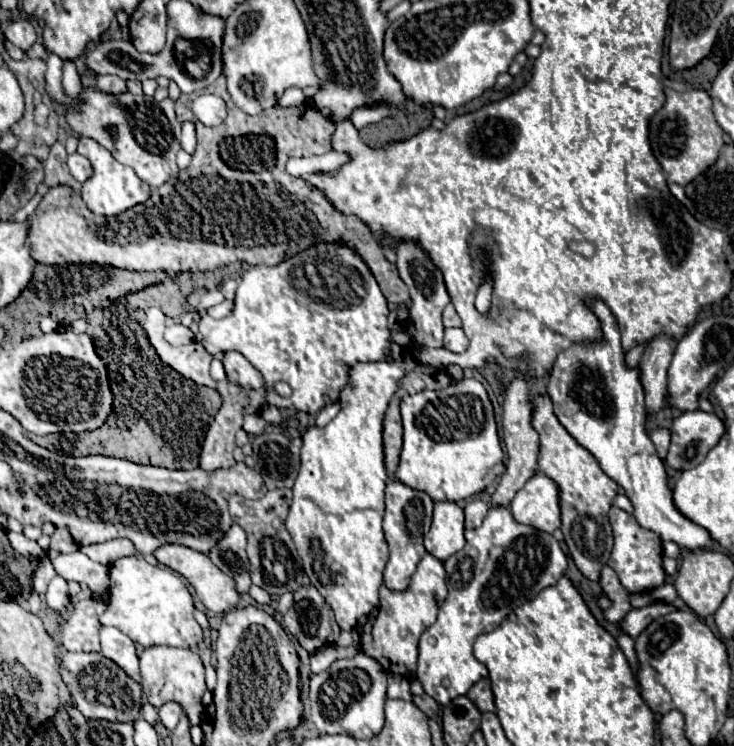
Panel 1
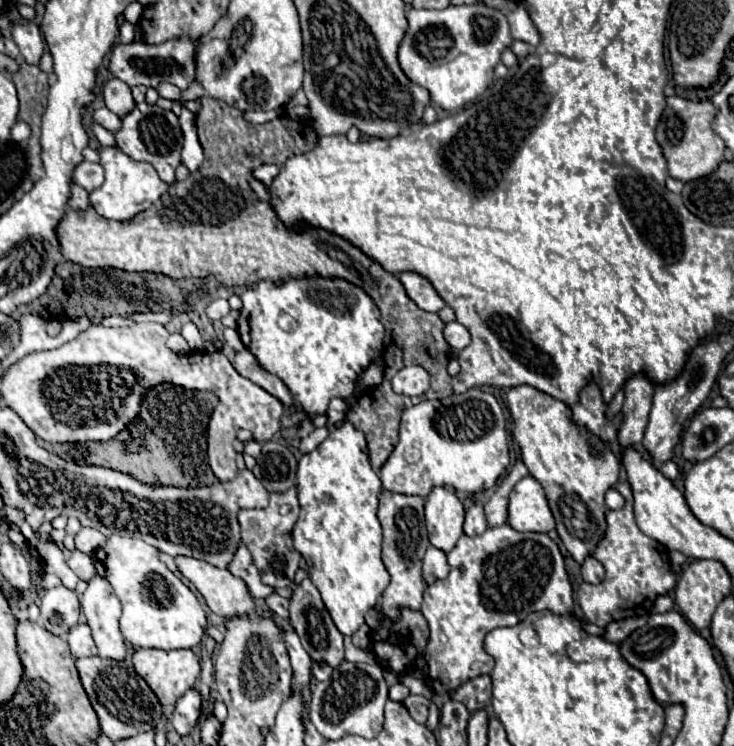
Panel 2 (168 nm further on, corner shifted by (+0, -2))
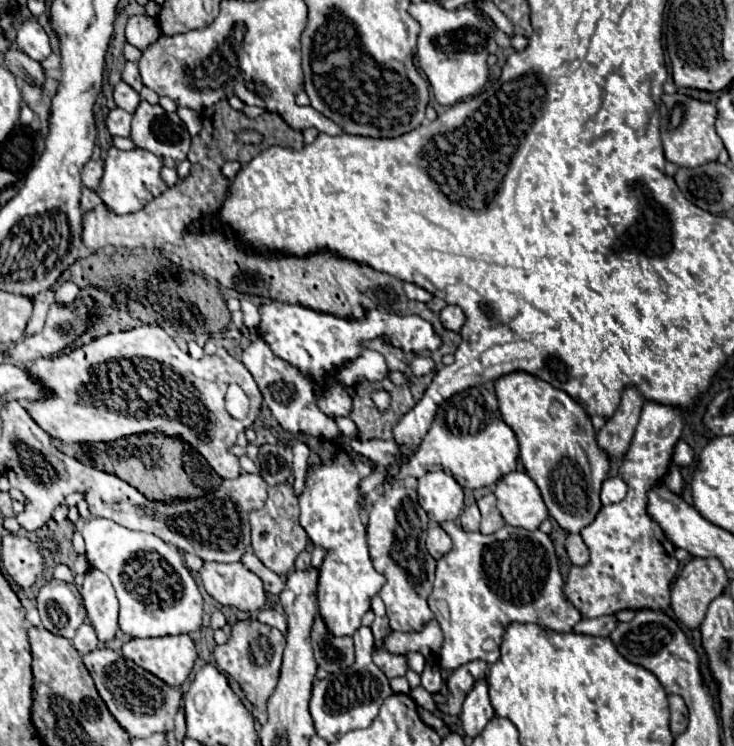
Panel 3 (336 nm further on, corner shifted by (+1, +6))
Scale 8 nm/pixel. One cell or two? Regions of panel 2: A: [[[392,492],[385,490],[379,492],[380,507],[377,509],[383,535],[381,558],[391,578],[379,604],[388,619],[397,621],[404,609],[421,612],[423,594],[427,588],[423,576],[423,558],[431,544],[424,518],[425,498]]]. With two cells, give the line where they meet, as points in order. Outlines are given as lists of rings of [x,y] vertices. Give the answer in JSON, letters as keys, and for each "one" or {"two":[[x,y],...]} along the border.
{"A":"one"}

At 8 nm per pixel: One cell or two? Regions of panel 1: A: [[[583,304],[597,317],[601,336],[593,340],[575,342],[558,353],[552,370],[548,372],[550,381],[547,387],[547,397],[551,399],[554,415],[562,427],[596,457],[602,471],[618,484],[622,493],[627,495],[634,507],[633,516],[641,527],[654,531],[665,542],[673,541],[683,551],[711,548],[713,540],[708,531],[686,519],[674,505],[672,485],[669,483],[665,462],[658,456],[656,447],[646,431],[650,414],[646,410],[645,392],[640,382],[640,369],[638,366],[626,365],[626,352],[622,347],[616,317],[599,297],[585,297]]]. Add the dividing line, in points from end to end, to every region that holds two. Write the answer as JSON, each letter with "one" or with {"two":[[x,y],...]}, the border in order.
{"A":"one"}

